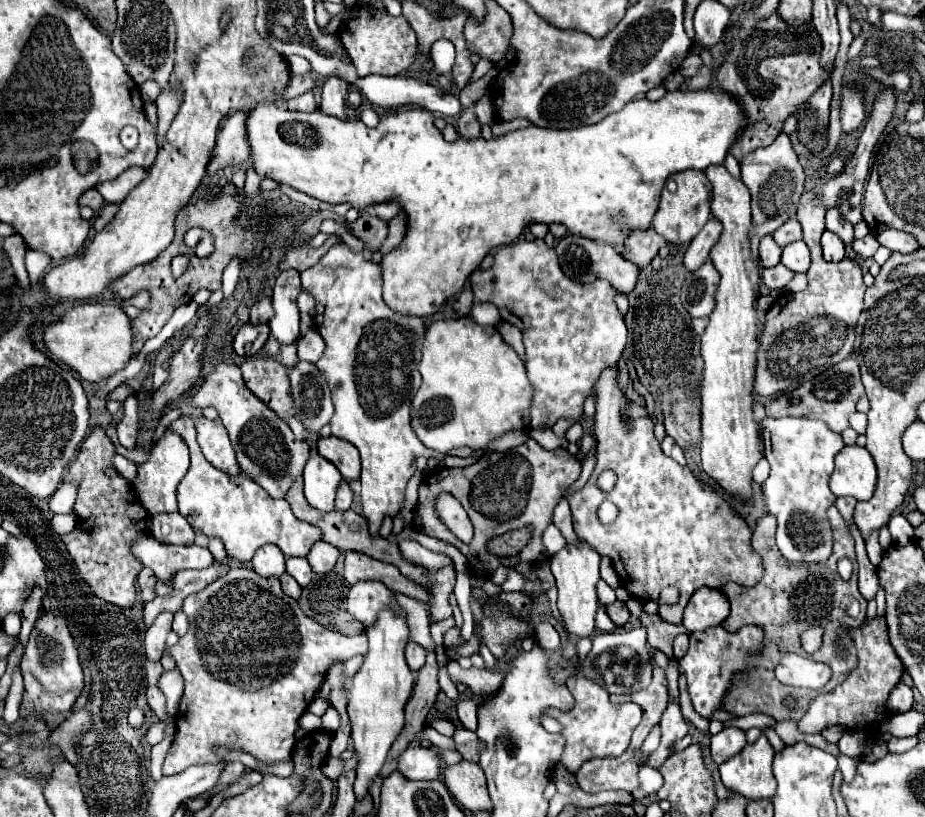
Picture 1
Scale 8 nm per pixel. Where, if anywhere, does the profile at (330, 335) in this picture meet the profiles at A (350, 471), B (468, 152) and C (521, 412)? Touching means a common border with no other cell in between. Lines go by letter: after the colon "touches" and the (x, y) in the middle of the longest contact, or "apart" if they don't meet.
A: touches (356, 448)
B: touches (388, 305)
C: touches (413, 397)

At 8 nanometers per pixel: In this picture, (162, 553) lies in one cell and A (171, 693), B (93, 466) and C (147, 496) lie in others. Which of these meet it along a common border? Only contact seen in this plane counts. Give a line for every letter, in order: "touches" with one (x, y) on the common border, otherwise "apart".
A: apart
B: touches (134, 555)
C: apart

